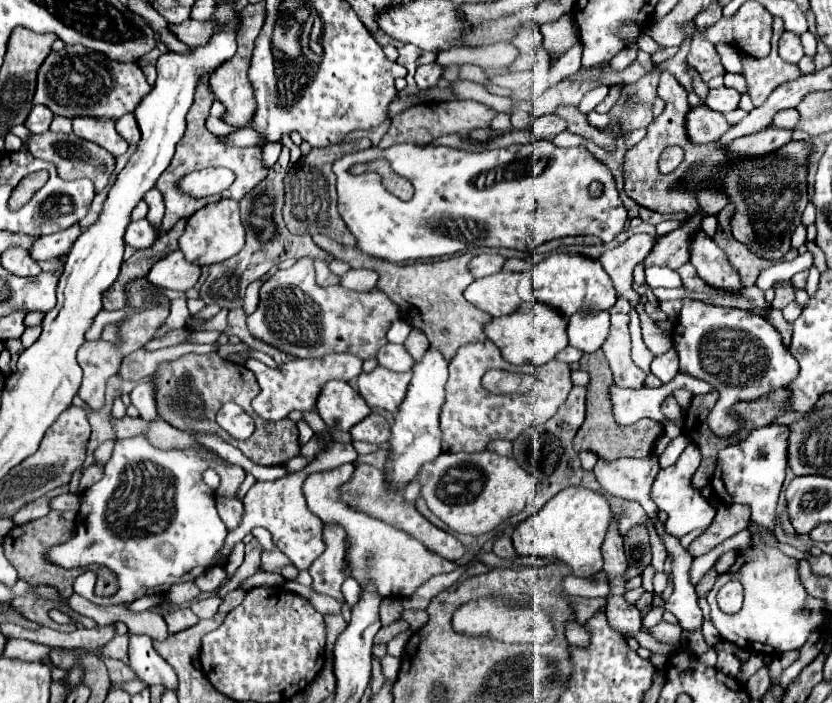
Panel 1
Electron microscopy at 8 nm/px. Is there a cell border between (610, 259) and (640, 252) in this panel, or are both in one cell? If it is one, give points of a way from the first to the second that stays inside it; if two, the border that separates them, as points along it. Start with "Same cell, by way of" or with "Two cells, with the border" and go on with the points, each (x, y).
Same cell, by way of (626, 255)

